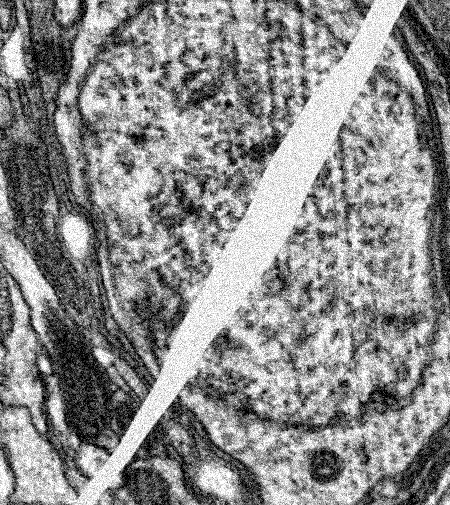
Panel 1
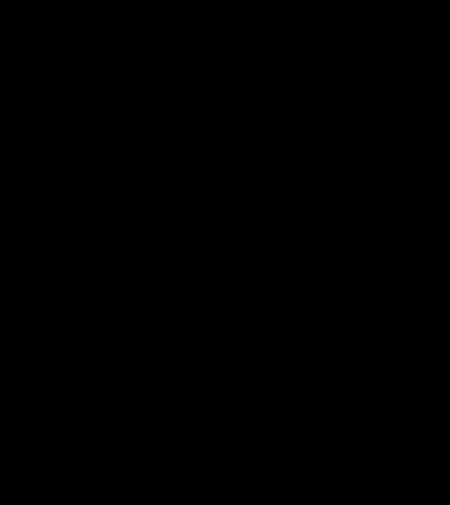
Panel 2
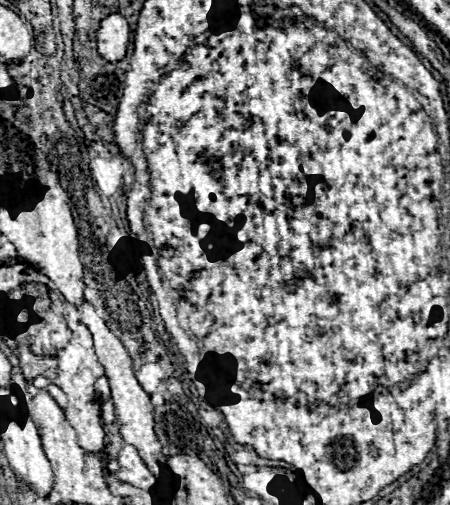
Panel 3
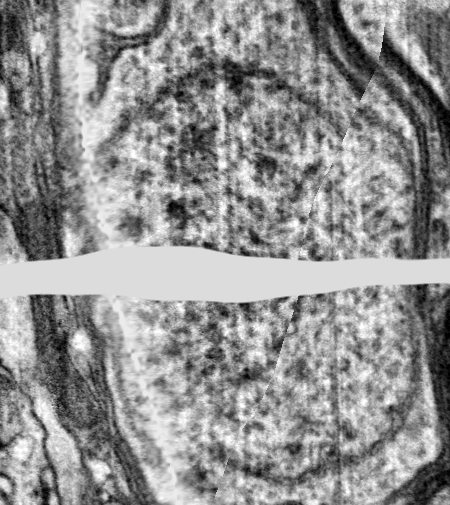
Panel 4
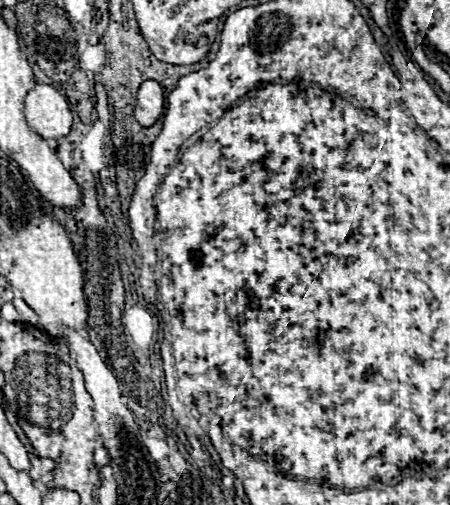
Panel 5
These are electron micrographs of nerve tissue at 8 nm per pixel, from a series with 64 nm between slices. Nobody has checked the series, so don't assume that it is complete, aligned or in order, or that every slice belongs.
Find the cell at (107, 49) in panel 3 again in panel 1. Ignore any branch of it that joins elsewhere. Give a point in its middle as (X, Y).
(67, 6)

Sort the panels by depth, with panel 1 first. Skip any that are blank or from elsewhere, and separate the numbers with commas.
1, 5, 4, 3

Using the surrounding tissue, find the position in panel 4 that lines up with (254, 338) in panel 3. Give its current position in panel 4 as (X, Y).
(200, 427)

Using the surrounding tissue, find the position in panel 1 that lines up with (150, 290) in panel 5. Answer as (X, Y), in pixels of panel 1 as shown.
(83, 196)

